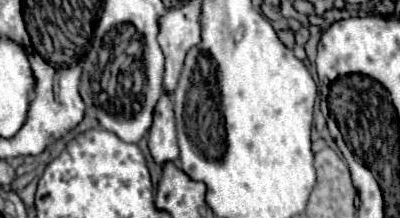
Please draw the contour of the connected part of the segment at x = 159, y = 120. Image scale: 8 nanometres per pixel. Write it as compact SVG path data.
M162 92L158 106L154 110L154 124L148 134L148 146L154 162L164 166L166 162L178 162L178 142L176 142L176 126L174 126L174 110L172 98Z

